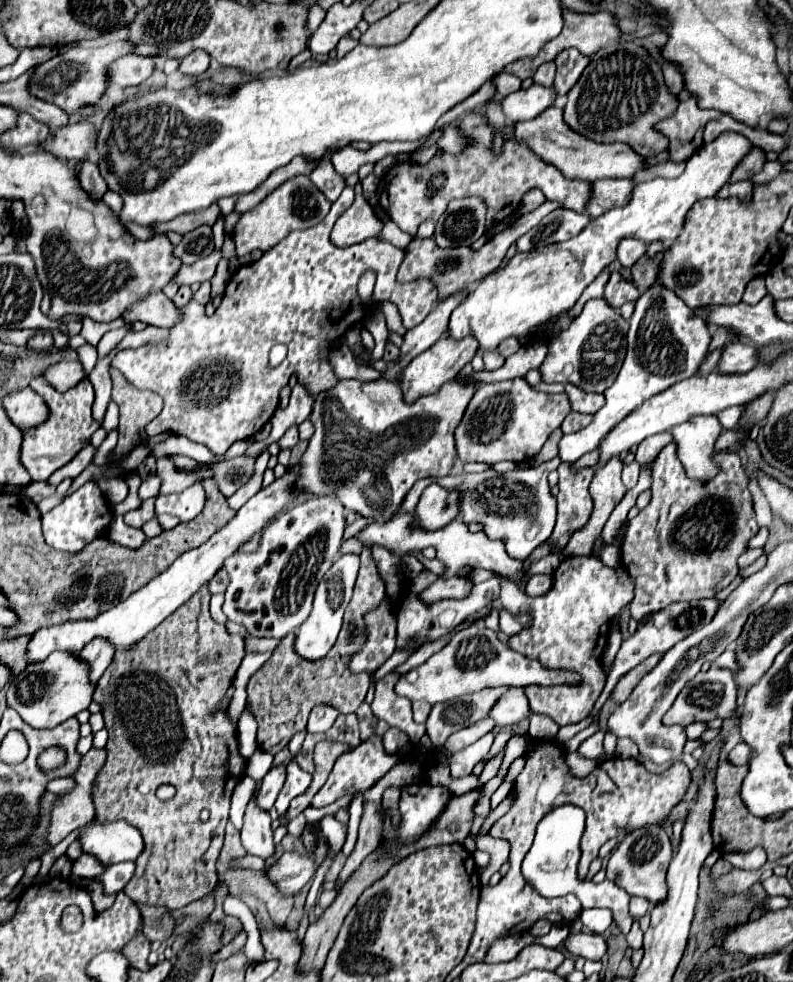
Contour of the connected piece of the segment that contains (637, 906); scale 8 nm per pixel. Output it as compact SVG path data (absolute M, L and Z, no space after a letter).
M631 897L631 903L629 903L629 913L631 913L631 917L639 919L639 917L643 917L645 913L649 913L649 909L651 909L651 905L647 903L647 899Z

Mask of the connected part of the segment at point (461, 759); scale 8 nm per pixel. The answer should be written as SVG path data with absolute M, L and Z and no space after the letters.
M488 733L465 749L457 751L451 759L451 777L461 779L461 777L471 775L475 763L479 763L490 751L494 738L492 733Z

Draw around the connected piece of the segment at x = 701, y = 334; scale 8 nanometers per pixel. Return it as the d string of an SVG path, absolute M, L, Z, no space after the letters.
M655 281L639 299L635 305L635 313L631 317L631 327L627 333L629 345L627 345L627 357L625 363L611 387L605 391L605 405L595 413L595 419L585 429L563 435L559 441L559 457L561 461L573 463L581 455L593 451L603 437L613 429L623 417L627 417L633 409L637 409L645 399L649 399L655 393L665 391L667 387L697 375L701 363L709 355L709 343L711 335L707 331L705 321L695 313L697 309L687 307L671 289L661 287L659 281Z

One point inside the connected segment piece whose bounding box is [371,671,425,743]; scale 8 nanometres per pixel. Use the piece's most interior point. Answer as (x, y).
(395, 710)

